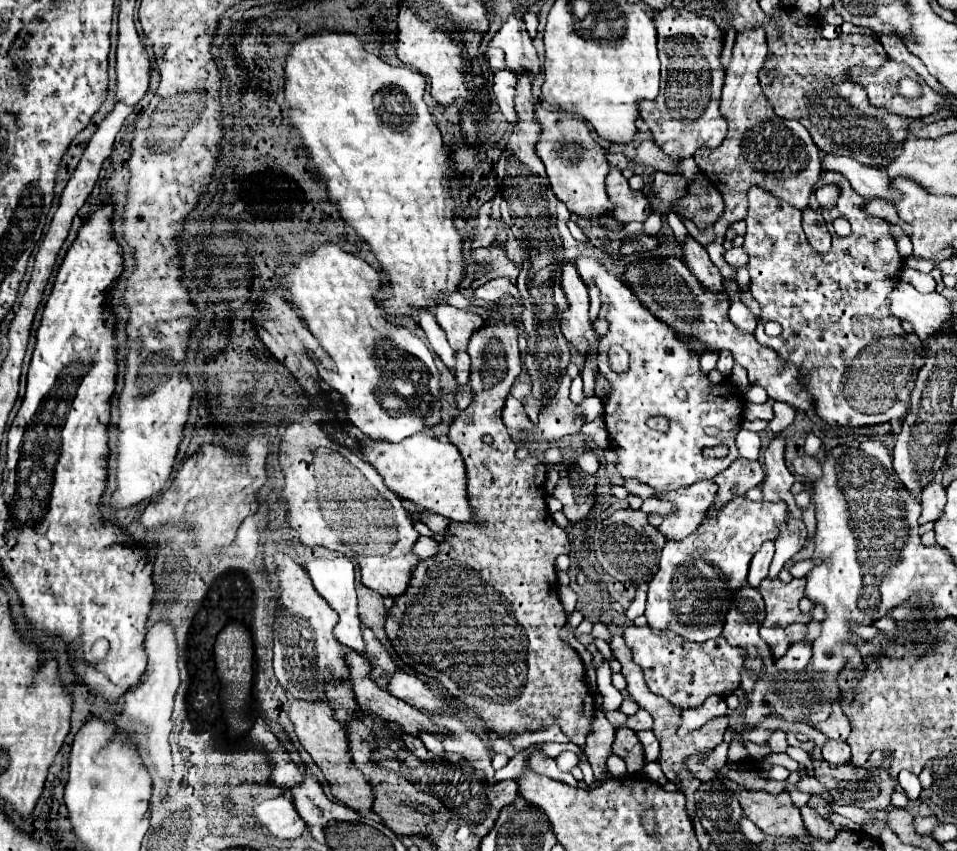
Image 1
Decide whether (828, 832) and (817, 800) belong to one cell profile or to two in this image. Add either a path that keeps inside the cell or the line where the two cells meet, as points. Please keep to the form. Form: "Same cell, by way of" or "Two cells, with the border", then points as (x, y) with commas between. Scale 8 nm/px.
Two cells, with the border (808, 804), (813, 809), (815, 809), (815, 811), (817, 811), (819, 815), (822, 815), (825, 819), (829, 820)

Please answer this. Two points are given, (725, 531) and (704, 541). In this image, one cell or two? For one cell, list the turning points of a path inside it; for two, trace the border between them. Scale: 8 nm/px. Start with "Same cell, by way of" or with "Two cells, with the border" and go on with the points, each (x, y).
Same cell, by way of (713, 545)

